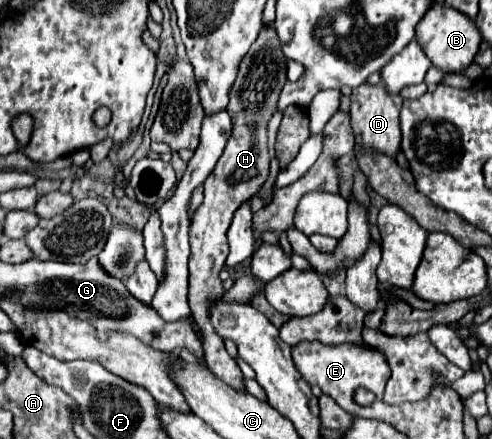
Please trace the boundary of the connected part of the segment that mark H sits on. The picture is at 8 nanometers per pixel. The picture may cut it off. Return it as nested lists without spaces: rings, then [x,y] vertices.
[[[263,25],[263,29],[259,31],[259,37],[251,45],[251,51],[247,51],[247,55],[239,63],[239,73],[231,89],[231,101],[227,105],[227,113],[233,119],[233,131],[231,131],[231,137],[227,141],[227,147],[221,159],[217,161],[215,169],[203,183],[205,201],[195,211],[191,231],[189,231],[191,233],[189,307],[199,327],[199,333],[203,337],[205,363],[219,379],[223,379],[227,385],[235,389],[243,389],[243,375],[235,359],[227,353],[223,339],[211,327],[209,309],[211,309],[211,299],[221,299],[223,295],[219,271],[223,269],[227,253],[229,253],[227,229],[231,225],[233,213],[245,201],[249,201],[259,191],[259,187],[263,187],[263,183],[267,181],[267,175],[269,175],[267,125],[271,117],[275,115],[275,103],[279,101],[279,91],[283,89],[285,81],[287,81],[287,59],[283,55],[283,49],[279,47],[279,37],[275,35],[273,25]]]

